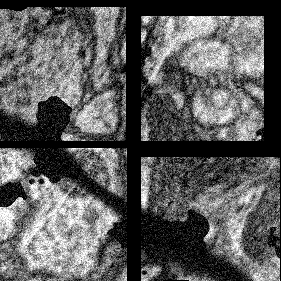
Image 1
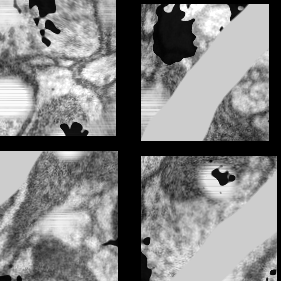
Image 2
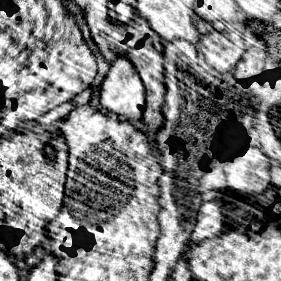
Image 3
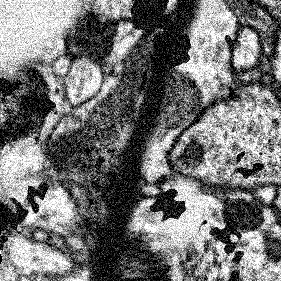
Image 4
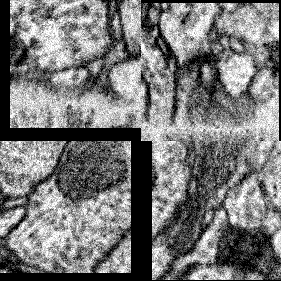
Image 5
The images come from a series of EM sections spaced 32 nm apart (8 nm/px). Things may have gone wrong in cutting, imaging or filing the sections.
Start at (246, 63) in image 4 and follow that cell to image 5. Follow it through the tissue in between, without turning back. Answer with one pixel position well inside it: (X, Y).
(9, 220)

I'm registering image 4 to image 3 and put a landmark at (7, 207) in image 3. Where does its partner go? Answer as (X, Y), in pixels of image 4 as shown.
(267, 129)

